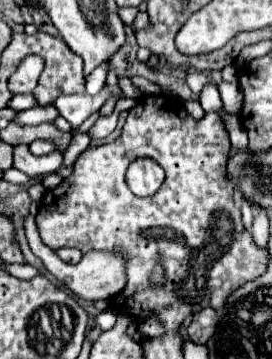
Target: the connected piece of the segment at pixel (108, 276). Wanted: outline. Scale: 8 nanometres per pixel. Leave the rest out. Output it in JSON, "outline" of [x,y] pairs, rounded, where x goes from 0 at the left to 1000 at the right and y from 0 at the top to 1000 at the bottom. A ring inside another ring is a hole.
{"outline":[[[103,599],[96,616],[88,616],[88,632],[96,632],[96,660],[103,660],[103,682],[118,694],[118,705],[132,716],[154,721],[162,744],[228,788],[243,794],[279,827],[294,833],[316,833],[316,838],[360,838],[360,833],[397,833],[412,822],[426,822],[456,788],[463,788],[463,760],[456,760],[456,721],[441,705],[382,705],[382,699],[338,699],[338,705],[316,705],[294,733],[279,738],[250,738],[250,733],[228,733],[199,699],[184,688],[169,688],[125,632],[125,604]]]}

